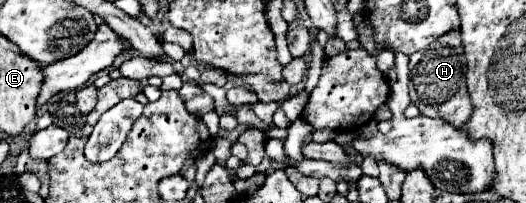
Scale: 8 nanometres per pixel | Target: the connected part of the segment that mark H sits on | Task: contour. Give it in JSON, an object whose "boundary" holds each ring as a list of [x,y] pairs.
{"boundary":[[[452,30],[434,40],[426,50],[410,56],[410,98],[422,116],[442,118],[454,126],[464,126],[472,114],[472,100],[466,90],[466,58],[460,30]]]}

